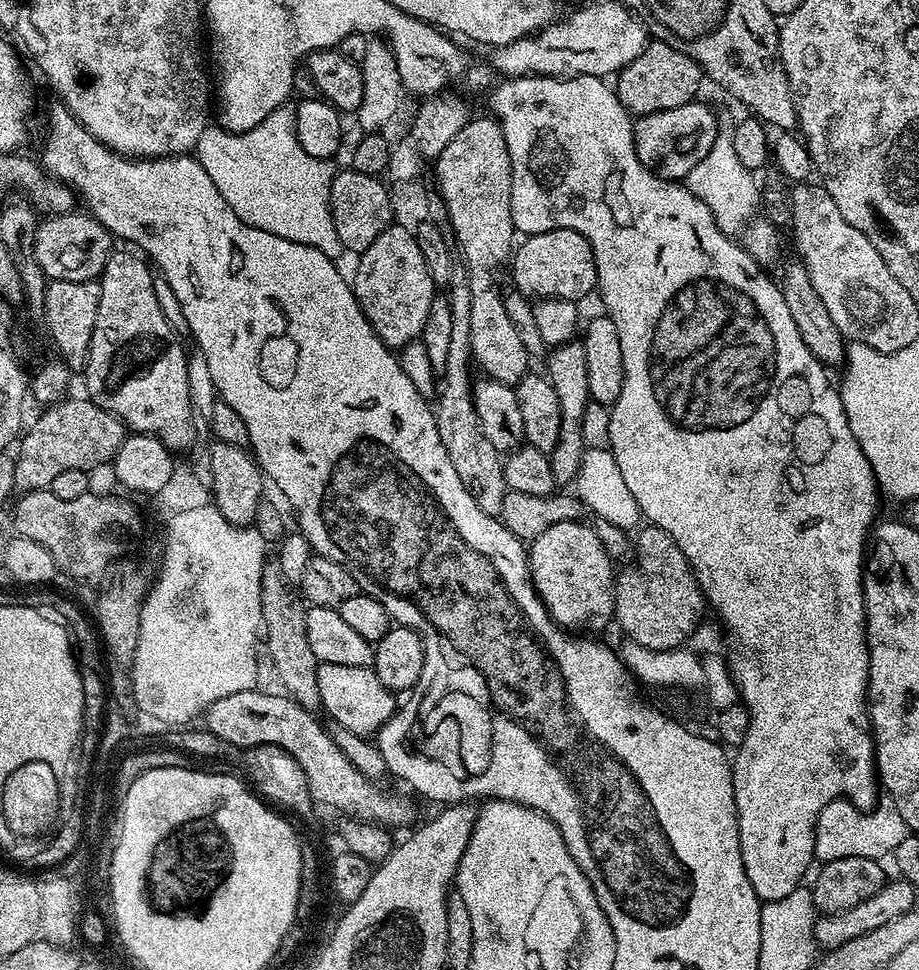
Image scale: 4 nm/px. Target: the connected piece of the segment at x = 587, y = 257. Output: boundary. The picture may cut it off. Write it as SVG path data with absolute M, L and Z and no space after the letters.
M555 228L523 237L510 260L515 291L521 296L579 301L596 288L596 267L590 242L574 230Z

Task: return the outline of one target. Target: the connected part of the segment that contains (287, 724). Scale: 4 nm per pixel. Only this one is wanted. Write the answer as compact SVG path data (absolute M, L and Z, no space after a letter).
M260 691L239 692L218 698L218 702L211 704L203 713L203 727L231 747L233 744L236 748L255 750L267 746L272 750L281 748L289 752L294 762L302 766L302 774L306 774L313 801L321 800L319 803L325 809L345 812L345 817L387 826L389 829L413 823L411 820L416 816L417 801L411 795L408 797L400 792L387 792L376 785L379 783L373 777L361 774L350 758L346 758L340 747L328 737L325 727L312 718L313 713L309 709L301 707L287 695L275 696L272 692Z

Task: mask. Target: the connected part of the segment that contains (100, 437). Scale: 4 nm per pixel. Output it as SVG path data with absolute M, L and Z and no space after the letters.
M87 397L66 398L51 405L23 433L15 455L14 490L19 493L45 491L55 476L67 470L87 472L104 464L116 455L126 435L124 424L116 416L102 410Z

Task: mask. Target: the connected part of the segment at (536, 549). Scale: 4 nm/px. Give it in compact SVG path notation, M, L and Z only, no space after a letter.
M578 520L558 522L558 526L550 526L546 534L538 534L538 538L531 541L527 554L532 585L554 623L576 634L600 634L596 632L613 623L614 562L606 554L591 523Z

